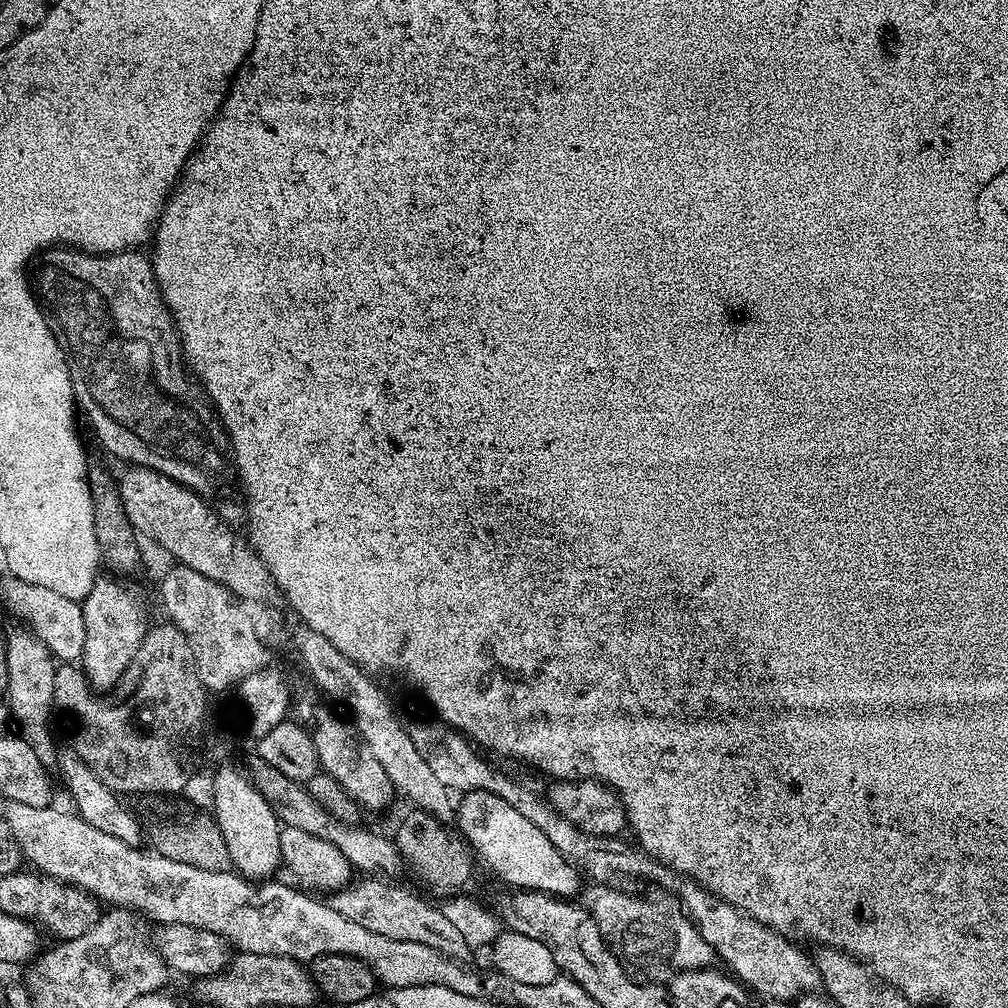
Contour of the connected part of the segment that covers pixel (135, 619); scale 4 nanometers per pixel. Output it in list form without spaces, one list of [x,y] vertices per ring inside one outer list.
[[[102,574],[92,583],[91,589],[81,601],[83,621],[86,625],[85,645],[80,666],[97,691],[106,692],[114,688],[134,658],[146,631],[144,610],[137,594],[117,577]]]

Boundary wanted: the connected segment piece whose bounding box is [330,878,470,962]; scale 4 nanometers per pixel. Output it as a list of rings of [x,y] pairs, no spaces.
[[[380,878],[361,880],[364,880],[361,884],[353,882],[346,888],[333,891],[330,896],[331,908],[350,918],[350,922],[358,922],[358,926],[374,930],[374,934],[386,934],[386,938],[398,938],[406,942],[422,942],[422,946],[430,946],[430,950],[438,950],[452,960],[467,961],[470,947],[446,918],[442,907],[427,904],[423,895],[415,896],[410,889],[392,884],[396,882],[385,882]]]

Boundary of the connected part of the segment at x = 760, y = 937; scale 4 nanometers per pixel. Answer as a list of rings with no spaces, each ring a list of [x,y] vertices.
[[[684,878],[679,882],[681,884],[678,900],[683,911],[700,931],[702,938],[706,938],[713,953],[728,963],[727,969],[740,984],[747,986],[752,992],[761,992],[761,997],[792,1002],[801,993],[808,992],[808,986],[802,986],[804,980],[820,980],[820,972],[816,969],[813,957],[809,953],[807,956],[799,948],[799,943],[778,934],[754,917],[747,916],[742,909],[716,899],[693,880]]]

